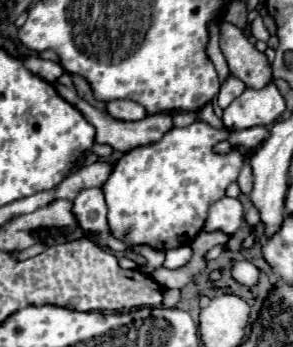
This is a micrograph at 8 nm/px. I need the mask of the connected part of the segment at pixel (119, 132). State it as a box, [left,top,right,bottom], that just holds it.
[55,82,173,152]

